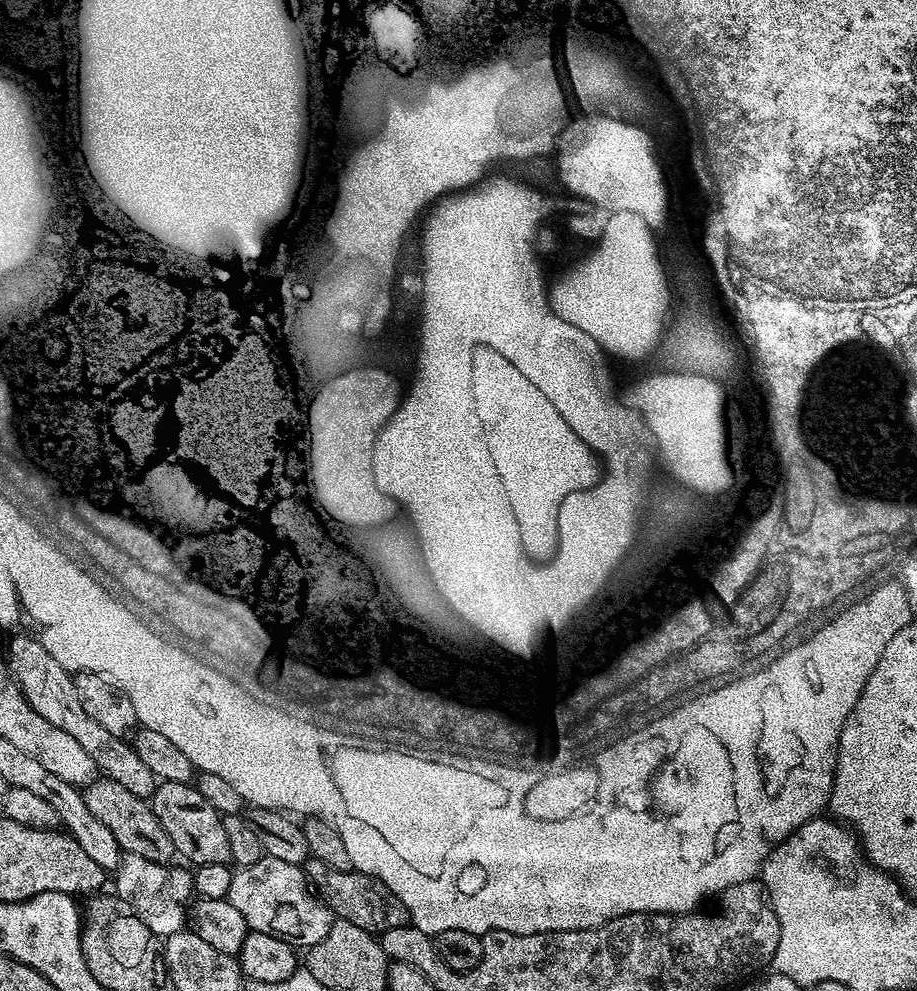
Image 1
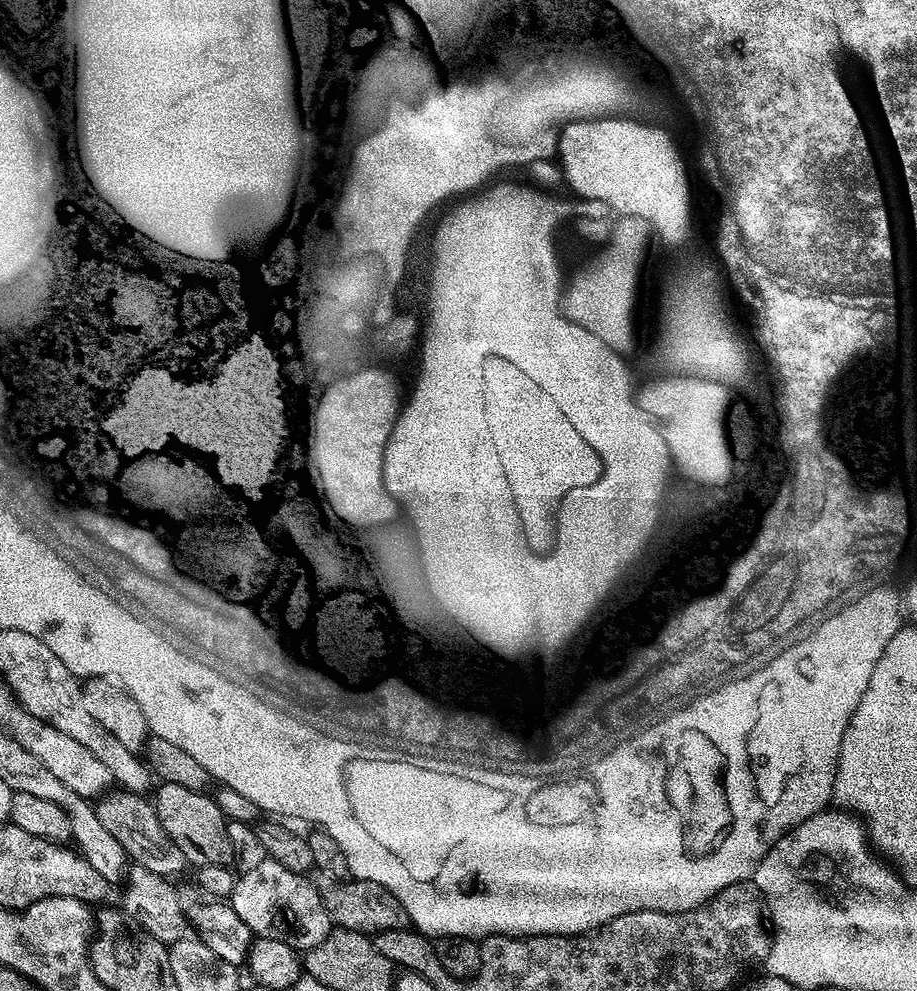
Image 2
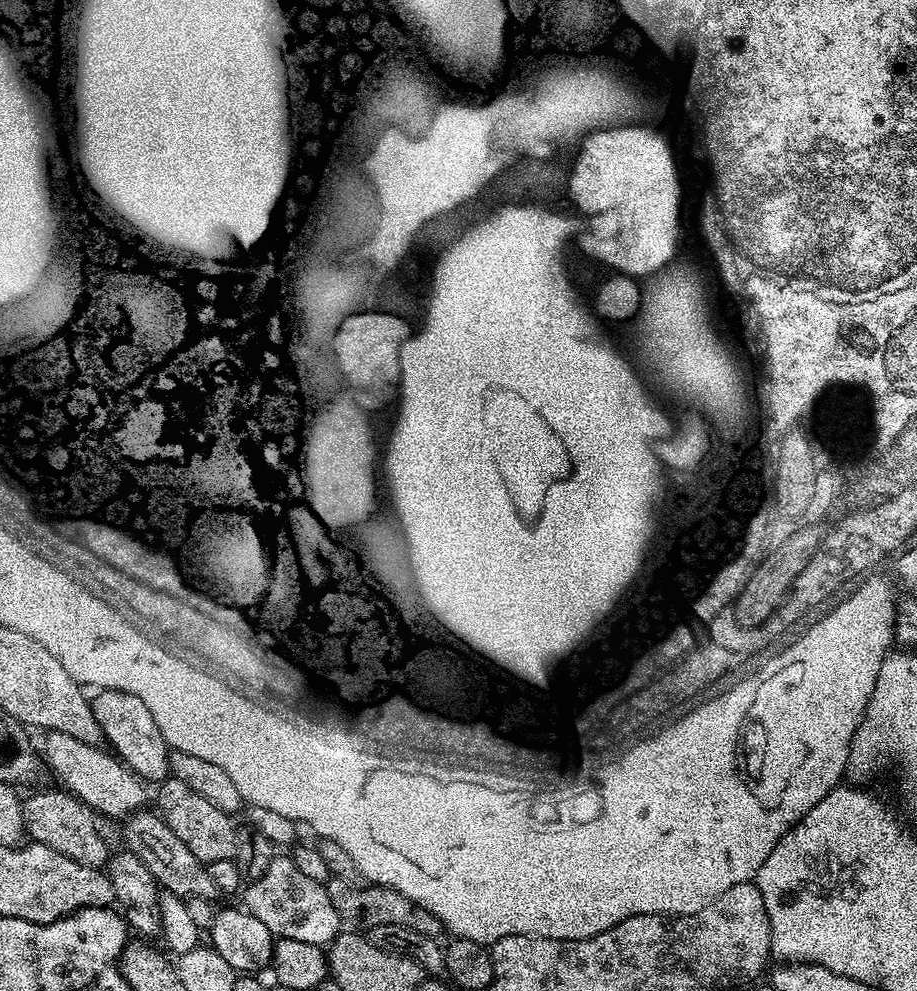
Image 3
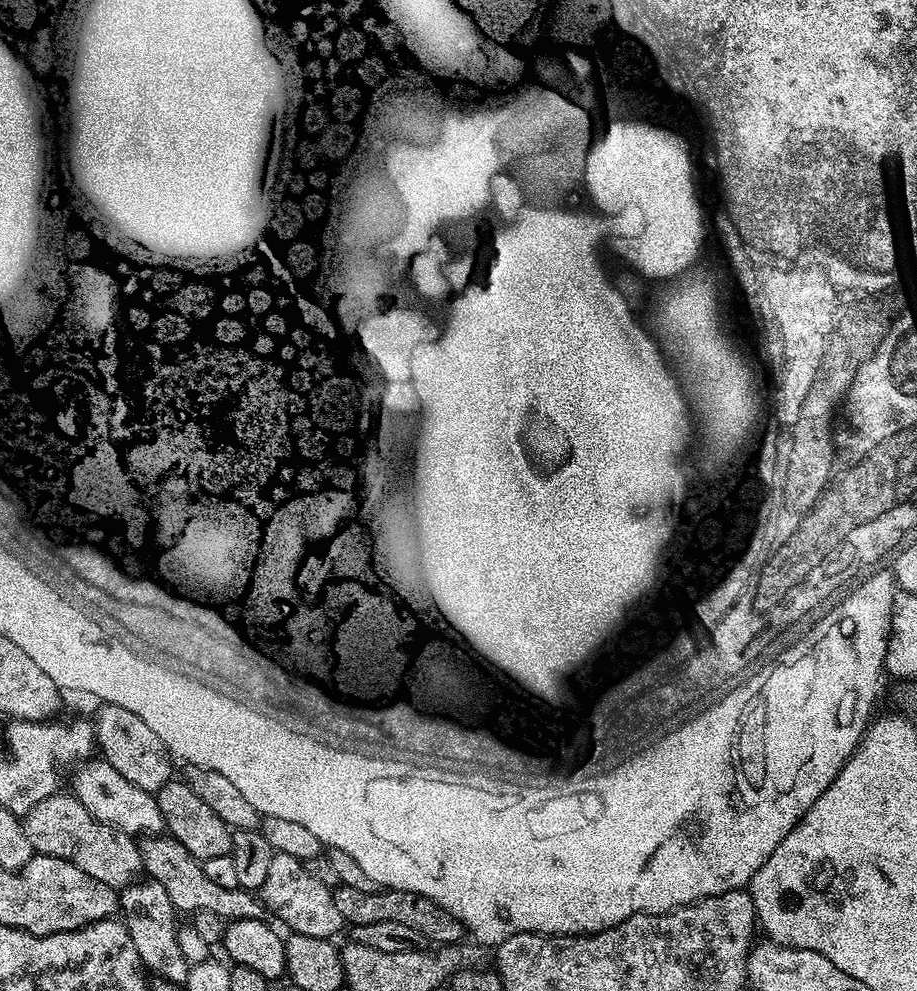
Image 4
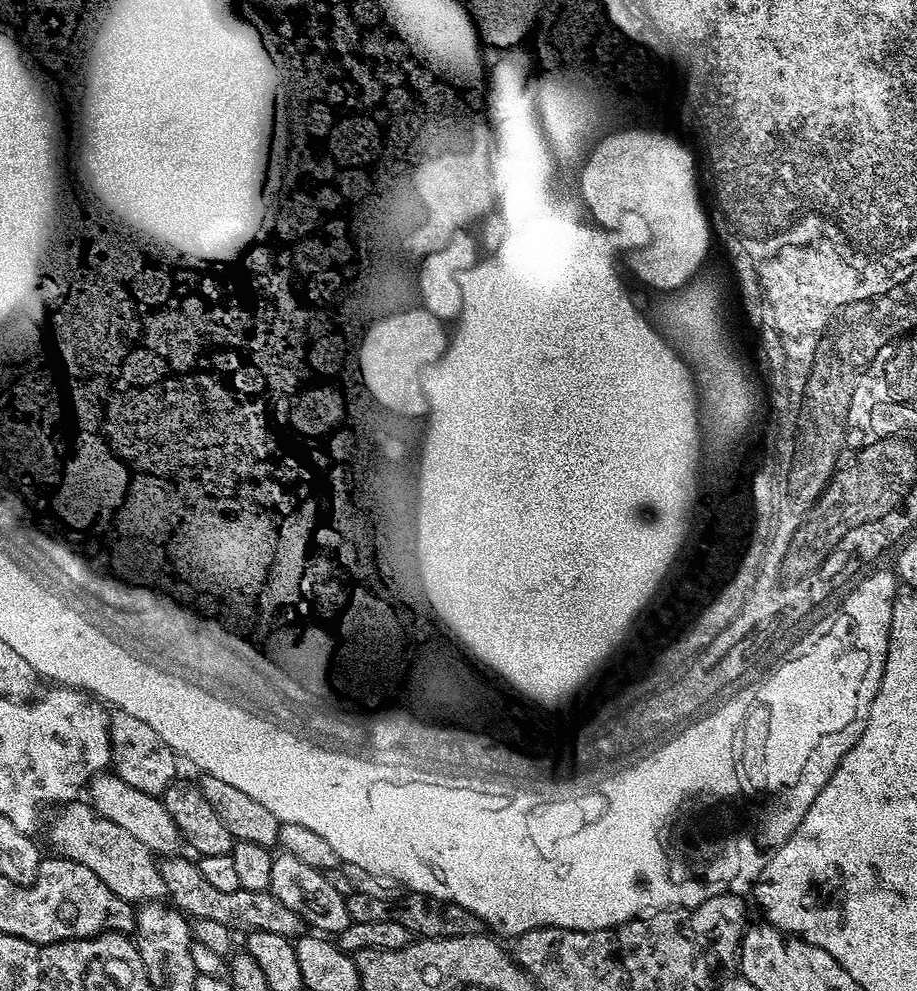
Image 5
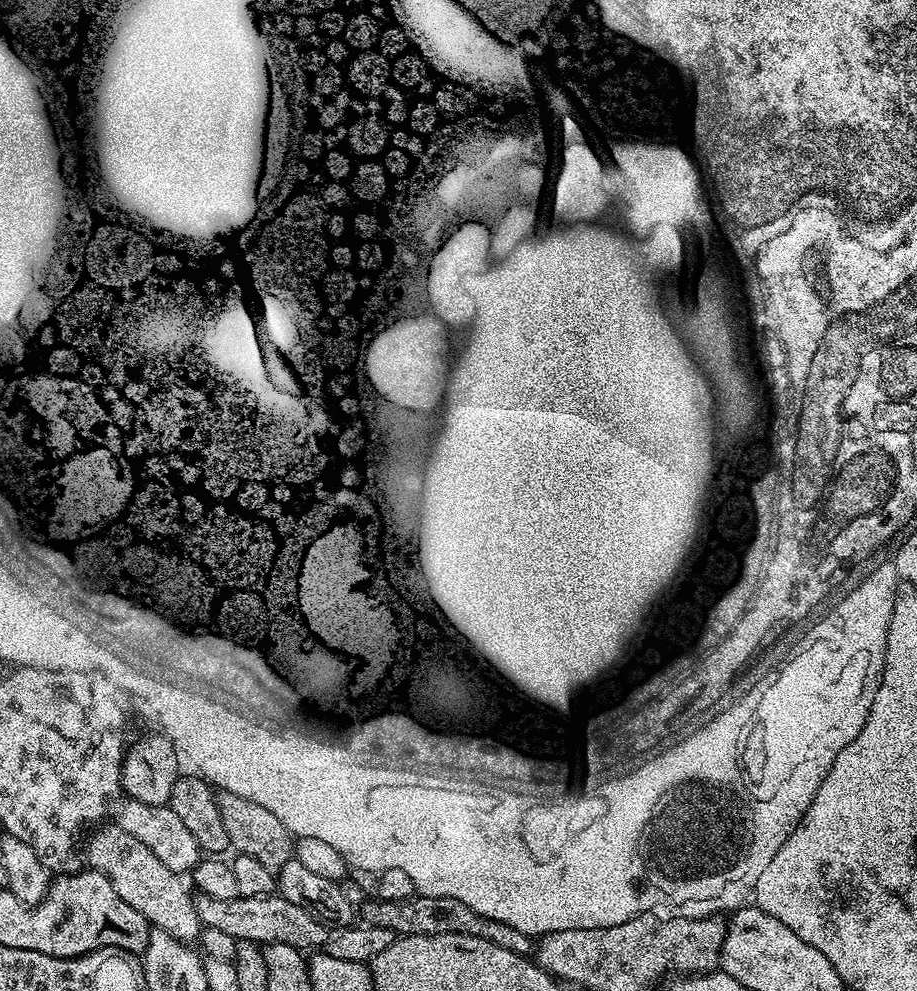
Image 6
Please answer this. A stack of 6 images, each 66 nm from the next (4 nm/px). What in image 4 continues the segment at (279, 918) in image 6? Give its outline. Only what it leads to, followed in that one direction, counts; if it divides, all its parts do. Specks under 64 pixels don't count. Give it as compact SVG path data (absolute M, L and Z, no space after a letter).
M164 834L146 836L139 841L139 846L140 856L144 859L144 872L166 889L166 894L170 894L170 902L175 906L177 913L195 914L209 911L225 922L265 919L266 909L259 895L241 887L222 890L222 886L206 878L203 863L194 859L186 850L186 846L182 846L176 840Z

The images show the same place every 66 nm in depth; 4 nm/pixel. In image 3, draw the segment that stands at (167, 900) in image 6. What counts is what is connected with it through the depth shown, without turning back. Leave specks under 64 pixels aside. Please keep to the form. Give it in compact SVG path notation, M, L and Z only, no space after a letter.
M59 791L36 792L33 796L23 797L22 822L27 839L42 846L50 846L50 850L58 850L58 854L66 854L66 858L74 858L74 862L91 868L107 865L110 859L108 840L96 825L97 813L87 808L71 792Z

